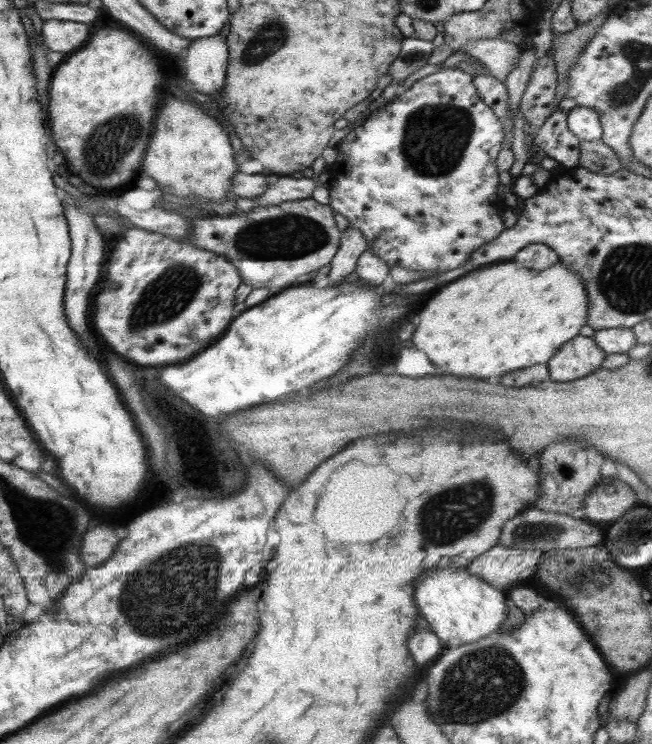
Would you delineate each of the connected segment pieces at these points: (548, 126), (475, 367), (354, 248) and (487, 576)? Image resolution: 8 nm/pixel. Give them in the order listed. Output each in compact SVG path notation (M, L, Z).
M554 110L536 130L532 142L561 167L578 166L580 141L566 125L566 112Z
M512 260L495 264L497 264L497 266L473 270L473 272L469 272L467 276L449 282L445 288L441 288L441 290L423 306L423 310L421 310L419 314L414 316L415 320L419 318L419 324L415 324L415 329L409 342L427 356L427 360L433 364L433 367L435 366L435 368L437 368L437 372L440 372L440 374L442 374L442 372L448 372L448 374L459 378L496 381L500 376L508 374L508 372L527 368L527 366L533 366L534 364L546 364L551 354L557 352L557 349L565 340L571 340L574 336L579 335L579 329L587 325L585 289L582 287L581 279L577 276L576 272L565 268L559 261L552 264L549 268L545 268L545 270L529 270L518 264L514 264Z
M348 224L346 228L340 232L338 250L329 262L329 285L343 281L343 277L354 270L357 257L363 254L365 250L367 250L365 237L355 225Z
M495 543L489 550L470 560L465 569L500 591L521 585L523 580L533 578L543 551L541 549L518 549Z

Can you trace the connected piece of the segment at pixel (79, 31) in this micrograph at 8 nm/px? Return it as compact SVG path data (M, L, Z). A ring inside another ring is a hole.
M60 20L42 21L40 34L44 46L53 52L71 53L83 46L91 32L91 26L85 23Z

